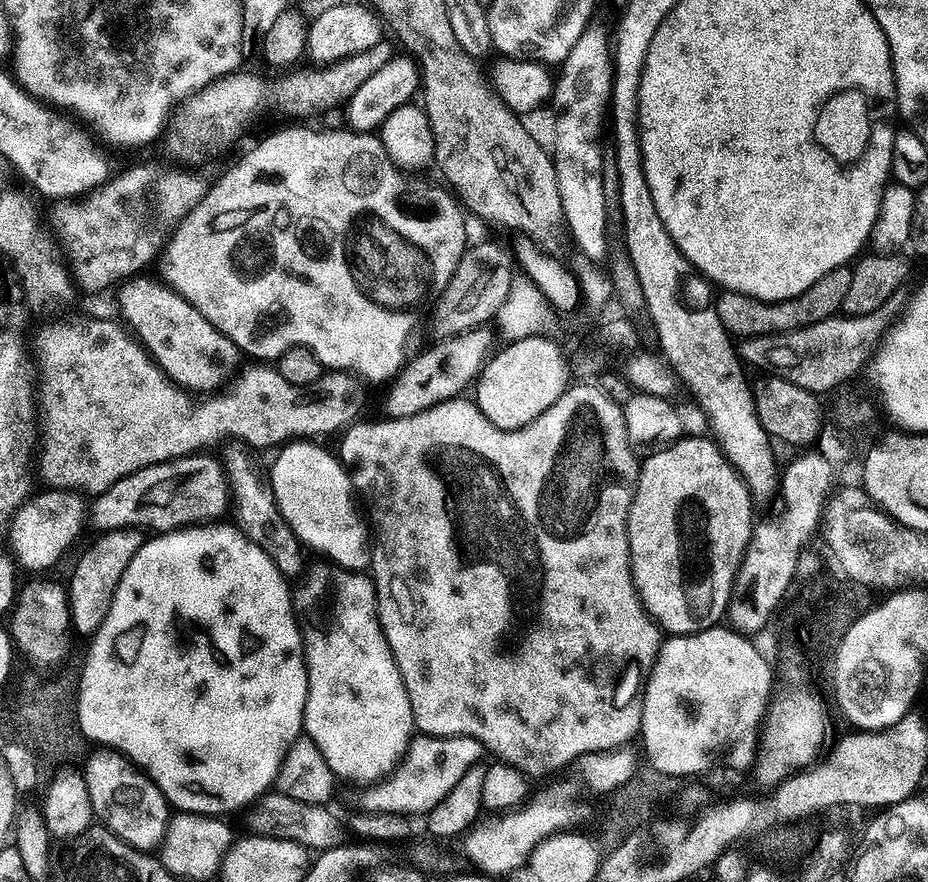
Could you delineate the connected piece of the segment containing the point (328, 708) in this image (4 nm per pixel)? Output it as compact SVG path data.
M309 563L304 568L298 583L292 588L292 609L296 611L297 617L303 625L302 635L304 638L304 663L308 666L308 697L304 707L304 726L303 731L322 750L322 758L330 766L330 770L338 778L348 778L350 780L368 780L364 782L374 782L388 774L404 757L408 750L408 741L414 735L414 725L412 722L412 707L410 698L406 694L406 686L402 682L402 674L394 662L394 654L386 642L386 634L380 625L380 619L376 613L376 585L371 575L364 572L350 572L347 570L337 571L331 563L324 564Z

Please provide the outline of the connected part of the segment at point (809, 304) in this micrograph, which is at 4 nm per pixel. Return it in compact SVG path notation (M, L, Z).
M851 267L835 268L830 270L830 274L822 274L822 278L814 282L814 286L802 290L802 294L789 300L759 300L724 290L715 297L716 313L728 335L740 340L749 340L751 336L777 336L780 332L793 332L837 315L846 302L851 277Z

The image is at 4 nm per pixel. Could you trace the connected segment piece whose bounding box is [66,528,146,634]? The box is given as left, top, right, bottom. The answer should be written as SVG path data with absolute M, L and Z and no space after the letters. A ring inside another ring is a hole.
M119 528L95 537L97 540L80 556L80 561L72 568L72 577L66 580L68 604L72 607L72 626L77 633L91 634L102 626L112 604L114 590L118 590L118 582L122 582L122 574L126 574L126 566L130 566L130 558L138 554L138 550L146 539L139 528Z

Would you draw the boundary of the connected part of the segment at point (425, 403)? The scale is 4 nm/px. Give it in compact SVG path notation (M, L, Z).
M485 327L472 328L461 336L452 336L449 340L436 340L433 348L420 352L409 359L396 373L394 379L387 385L388 393L384 396L385 417L397 420L418 414L422 410L432 408L447 400L457 399L464 387L471 385L484 361L490 355L488 336Z

